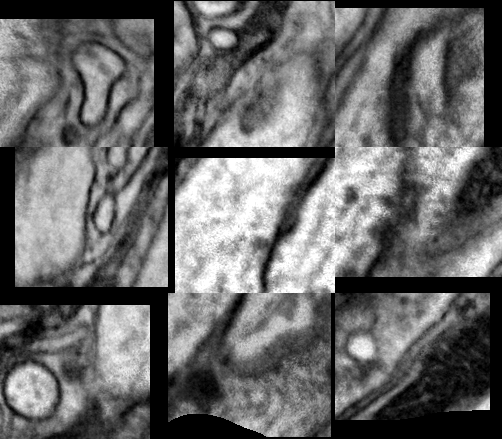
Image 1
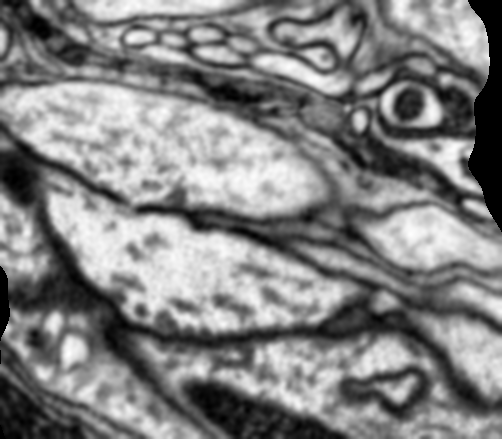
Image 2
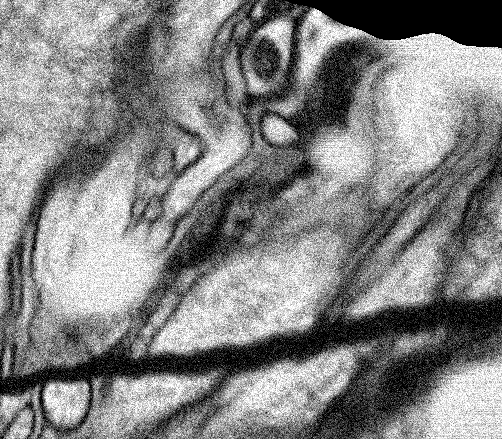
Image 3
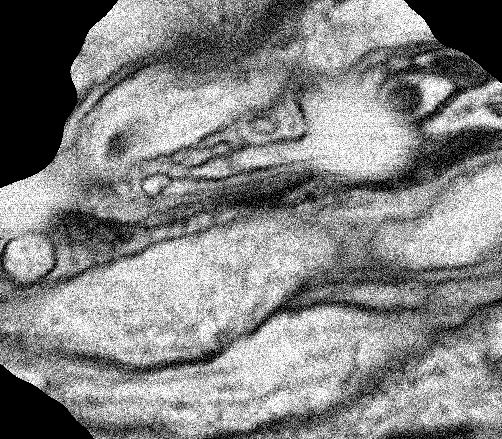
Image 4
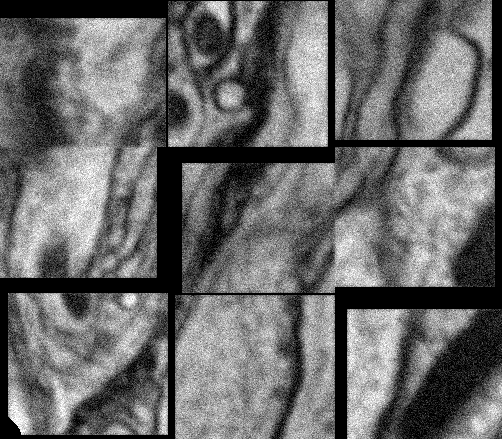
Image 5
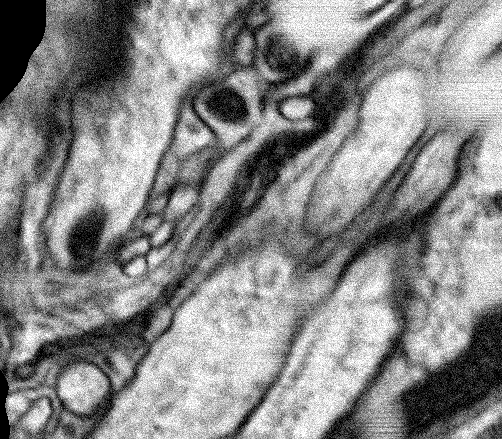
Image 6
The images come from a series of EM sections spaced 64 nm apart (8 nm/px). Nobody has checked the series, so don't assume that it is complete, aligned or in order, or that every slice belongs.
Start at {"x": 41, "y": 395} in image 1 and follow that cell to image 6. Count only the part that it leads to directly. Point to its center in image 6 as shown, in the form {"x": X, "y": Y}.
{"x": 81, "y": 386}

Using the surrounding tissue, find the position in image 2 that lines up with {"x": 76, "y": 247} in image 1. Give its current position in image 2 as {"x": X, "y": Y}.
{"x": 102, "y": 22}

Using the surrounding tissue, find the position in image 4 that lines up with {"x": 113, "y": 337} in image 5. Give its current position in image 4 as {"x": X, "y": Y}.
{"x": 114, "y": 191}

